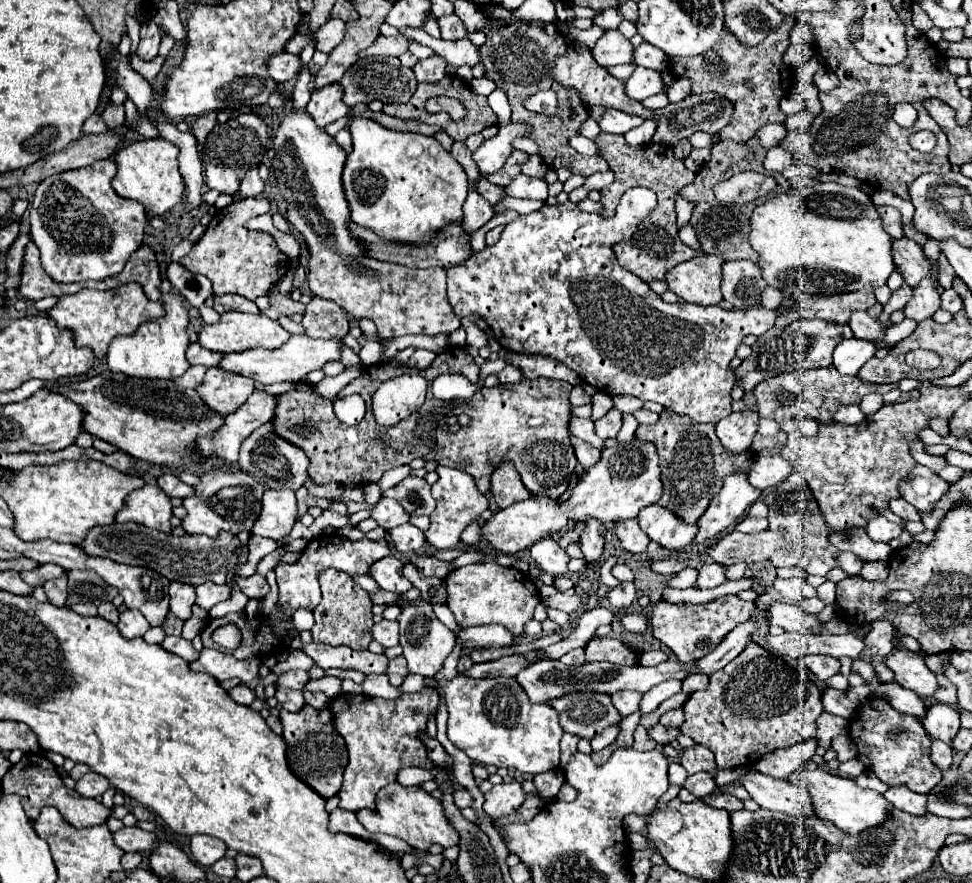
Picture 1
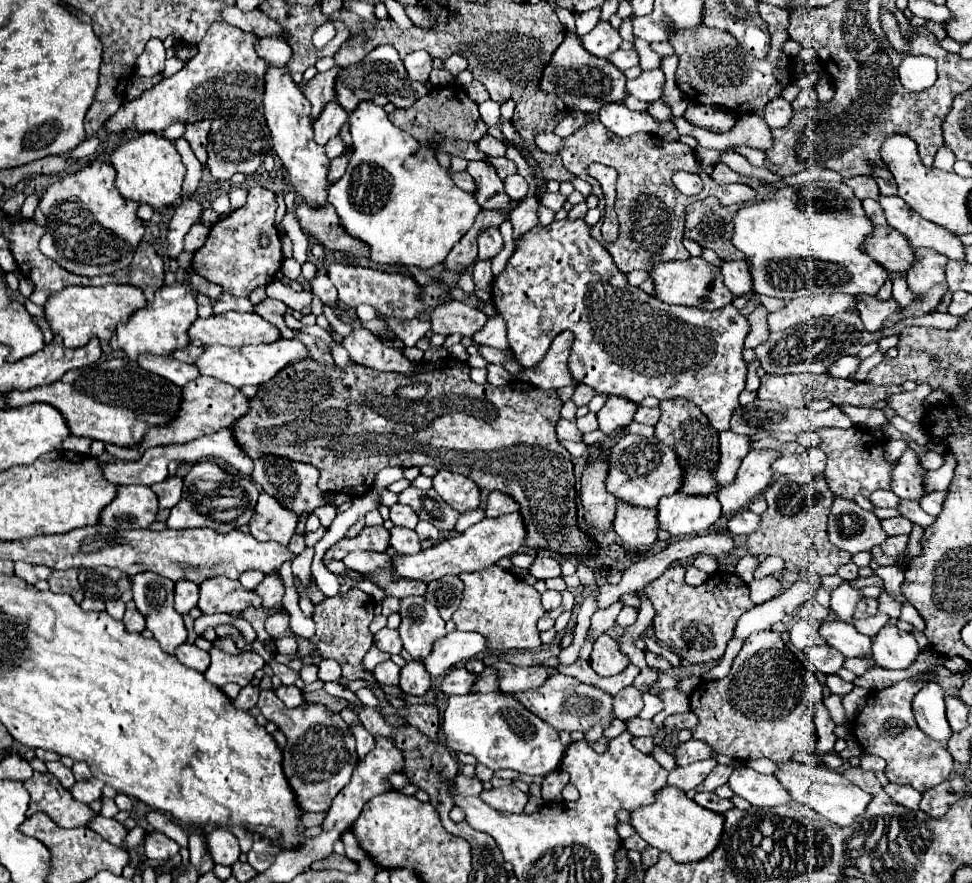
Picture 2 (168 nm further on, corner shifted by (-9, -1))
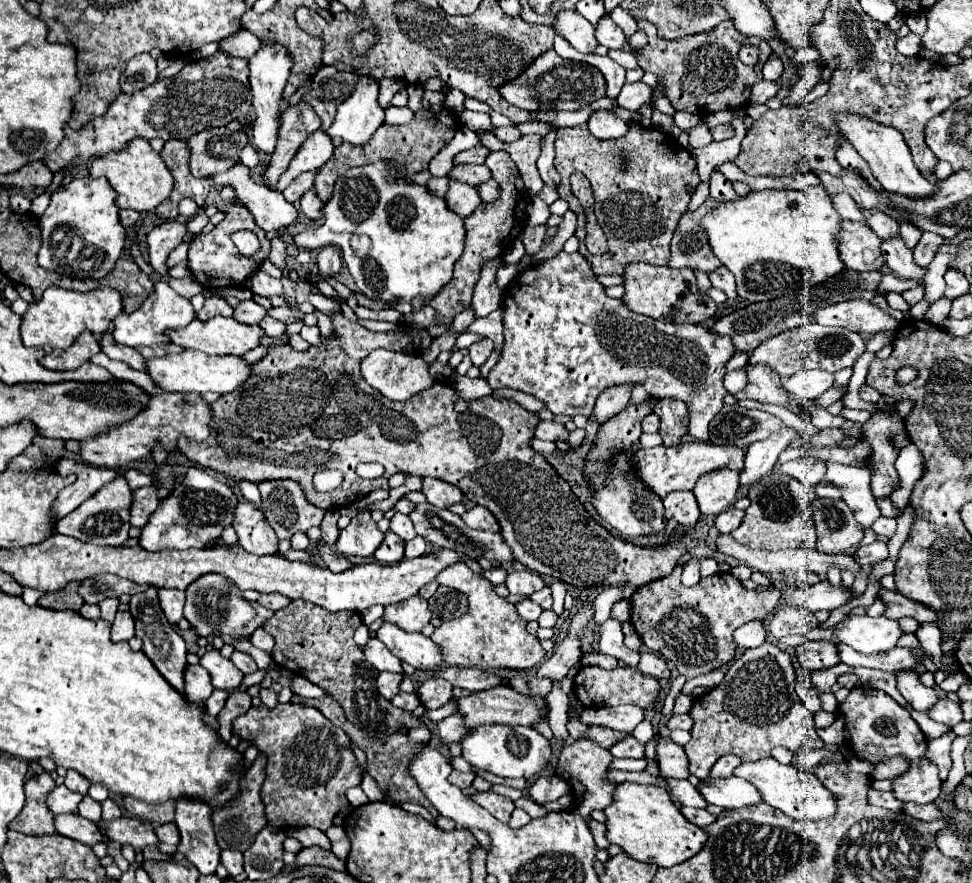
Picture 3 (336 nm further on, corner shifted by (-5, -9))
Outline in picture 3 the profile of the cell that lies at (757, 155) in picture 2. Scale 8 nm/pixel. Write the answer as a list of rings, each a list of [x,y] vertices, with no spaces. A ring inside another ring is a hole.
[[[744,108],[736,110],[738,116],[732,122],[732,126],[736,130],[736,136],[732,136],[732,138],[728,138],[724,142],[712,142],[712,144],[708,144],[704,148],[696,148],[692,152],[694,158],[696,158],[696,162],[698,162],[698,174],[700,174],[700,180],[702,182],[708,182],[710,180],[710,174],[716,168],[716,164],[734,162],[734,158],[740,154],[740,150],[742,150],[740,148],[740,142],[746,136],[746,128],[744,128],[742,118],[740,118],[744,112],[746,112]]]

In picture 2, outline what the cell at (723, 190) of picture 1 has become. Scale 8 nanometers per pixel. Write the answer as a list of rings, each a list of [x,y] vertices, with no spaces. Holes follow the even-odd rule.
[[[598,120],[586,122],[574,134],[564,138],[564,146],[558,150],[562,156],[562,164],[570,170],[576,178],[588,180],[592,184],[592,194],[600,196],[600,184],[586,174],[586,166],[590,162],[600,162],[612,166],[618,172],[616,180],[616,212],[620,220],[620,236],[614,244],[610,244],[608,252],[622,274],[632,270],[646,270],[650,272],[654,262],[668,262],[668,260],[686,260],[690,258],[688,250],[682,246],[684,234],[684,208],[706,196],[716,196],[720,204],[730,206],[736,202],[752,202],[756,192],[746,184],[728,184],[718,186],[712,178],[702,172],[694,150],[682,142],[664,142],[652,134],[632,134],[626,138],[618,138],[608,132]],[[678,170],[686,170],[698,174],[704,180],[704,190],[700,196],[684,196],[672,184],[672,174]]]

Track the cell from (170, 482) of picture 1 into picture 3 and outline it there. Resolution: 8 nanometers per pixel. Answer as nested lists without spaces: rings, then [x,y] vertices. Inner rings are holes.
[[[156,486],[134,490],[134,504],[130,508],[132,526],[144,526],[150,520],[150,516],[158,510],[158,506],[160,506],[160,498]]]

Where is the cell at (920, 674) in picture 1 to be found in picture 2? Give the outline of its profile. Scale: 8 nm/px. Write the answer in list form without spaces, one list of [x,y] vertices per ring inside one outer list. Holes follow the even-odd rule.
[[[884,624],[872,638],[872,654],[880,666],[892,670],[908,668],[920,654],[920,648],[912,634],[902,632],[892,624]]]

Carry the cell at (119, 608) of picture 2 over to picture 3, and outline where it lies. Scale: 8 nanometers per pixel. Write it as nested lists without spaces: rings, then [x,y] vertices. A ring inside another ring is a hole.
[[[110,598],[110,600],[104,600],[100,604],[100,610],[102,610],[102,620],[106,622],[114,622],[114,616],[116,616],[116,610],[118,610],[118,600],[116,598]]]

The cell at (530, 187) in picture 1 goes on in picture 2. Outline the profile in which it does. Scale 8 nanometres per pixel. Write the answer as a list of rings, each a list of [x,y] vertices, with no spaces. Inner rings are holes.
[[[514,174],[514,176],[508,176],[504,180],[504,188],[506,188],[506,194],[514,200],[522,200],[526,194],[528,194],[528,184],[522,176]]]

